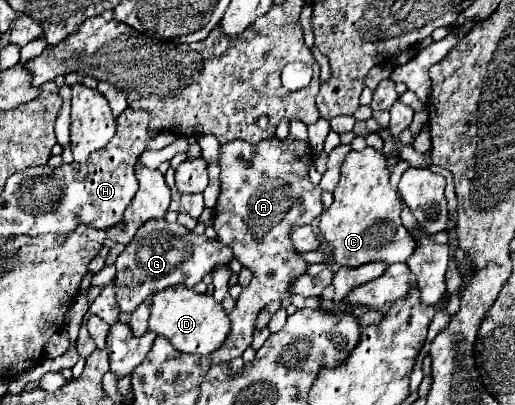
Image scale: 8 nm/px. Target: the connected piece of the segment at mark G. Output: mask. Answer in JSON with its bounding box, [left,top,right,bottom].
[113,218,233,312]

